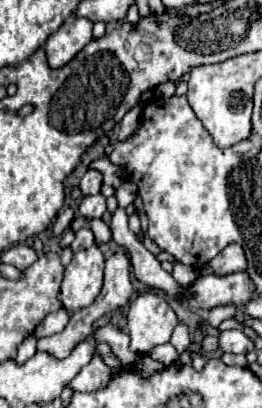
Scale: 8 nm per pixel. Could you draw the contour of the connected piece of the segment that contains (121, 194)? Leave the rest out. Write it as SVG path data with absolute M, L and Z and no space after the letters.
M123 180L123 183L116 189L116 199L118 205L122 208L126 208L128 205L132 204L137 196L137 186L129 181Z

